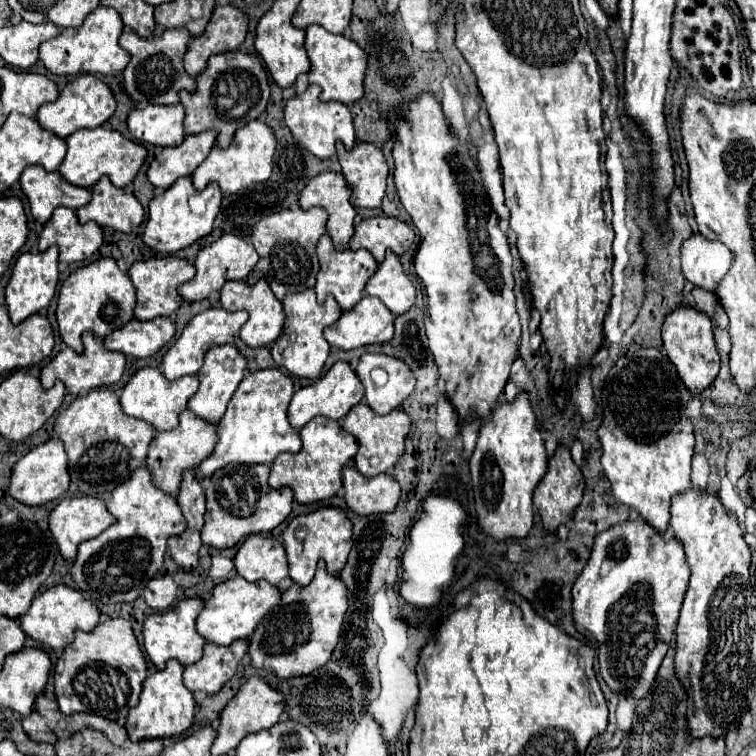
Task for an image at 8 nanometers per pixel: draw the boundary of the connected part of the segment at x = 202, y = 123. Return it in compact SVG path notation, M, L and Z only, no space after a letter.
M239 50L215 54L209 58L207 68L195 78L195 92L181 92L181 104L185 108L185 134L199 134L203 130L217 130L217 146L229 146L235 130L247 124L251 118L259 118L269 102L267 72L257 56L243 54Z

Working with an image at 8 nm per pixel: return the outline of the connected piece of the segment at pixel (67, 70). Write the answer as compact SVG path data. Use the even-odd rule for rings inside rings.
M95 8L79 28L63 28L59 36L47 40L39 46L39 60L51 74L103 74L113 76L125 70L129 64L129 54L119 46L119 36L123 22L113 8Z

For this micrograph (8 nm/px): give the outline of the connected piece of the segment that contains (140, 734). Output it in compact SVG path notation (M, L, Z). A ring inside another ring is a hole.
M167 662L165 670L151 674L143 682L143 692L139 696L139 704L133 710L129 710L127 724L125 724L131 742L139 742L143 738L179 736L191 726L195 700L193 700L193 694L183 686L181 674L183 674L183 666L179 662Z

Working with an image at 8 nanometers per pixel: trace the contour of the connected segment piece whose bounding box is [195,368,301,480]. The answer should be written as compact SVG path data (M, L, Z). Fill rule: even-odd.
M269 368L247 374L229 400L225 416L217 424L217 446L195 468L195 478L209 478L215 470L227 464L271 464L273 458L277 458L281 452L295 454L301 450L301 438L287 422L287 406L291 396L293 382L285 372Z

